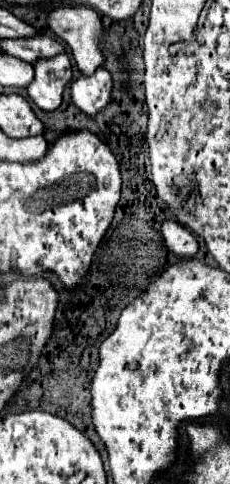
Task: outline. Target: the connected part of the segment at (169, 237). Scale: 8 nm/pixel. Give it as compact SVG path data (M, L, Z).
M165 221L163 227L161 227L161 233L163 233L165 245L177 257L181 257L181 259L193 259L197 255L199 243L197 243L195 235L187 227L183 227L183 225L175 223L175 221Z

